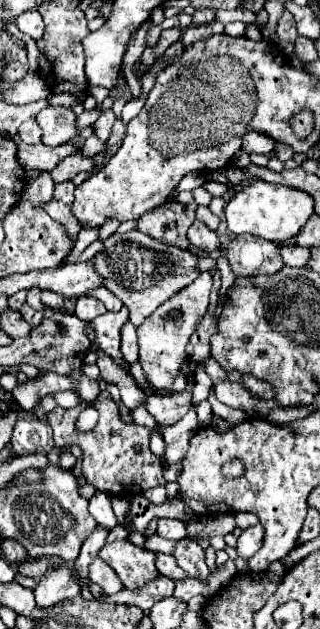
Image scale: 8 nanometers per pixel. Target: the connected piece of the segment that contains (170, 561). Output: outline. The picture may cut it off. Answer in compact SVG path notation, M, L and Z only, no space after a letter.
M157 554L157 566L159 572L171 580L185 580L187 572L177 564L173 554Z

